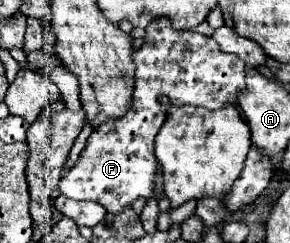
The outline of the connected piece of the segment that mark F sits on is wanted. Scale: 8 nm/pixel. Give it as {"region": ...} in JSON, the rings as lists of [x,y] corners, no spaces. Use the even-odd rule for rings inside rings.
{"region":[[[154,19],[148,27],[146,27],[146,33],[150,35],[150,41],[146,41],[140,51],[135,51],[132,55],[132,59],[136,64],[134,79],[136,79],[136,85],[134,85],[134,109],[128,111],[128,115],[124,115],[124,119],[112,119],[112,123],[104,123],[104,127],[100,127],[100,131],[92,131],[90,135],[90,143],[84,147],[84,151],[80,153],[76,165],[70,169],[70,177],[62,177],[60,179],[60,191],[62,195],[70,197],[70,199],[86,199],[86,201],[98,201],[106,207],[106,211],[110,213],[120,213],[124,207],[132,205],[138,197],[144,197],[144,199],[150,199],[152,193],[154,193],[154,177],[156,177],[156,155],[154,155],[154,137],[156,133],[160,131],[164,119],[166,119],[166,107],[162,105],[162,99],[166,97],[172,105],[198,105],[198,107],[206,107],[206,109],[220,109],[224,105],[234,105],[238,107],[236,103],[236,91],[240,87],[244,87],[244,63],[240,63],[240,59],[236,59],[236,55],[228,55],[228,53],[222,53],[218,49],[218,43],[212,39],[212,37],[206,37],[206,35],[200,35],[196,31],[172,31],[168,19]]]}

